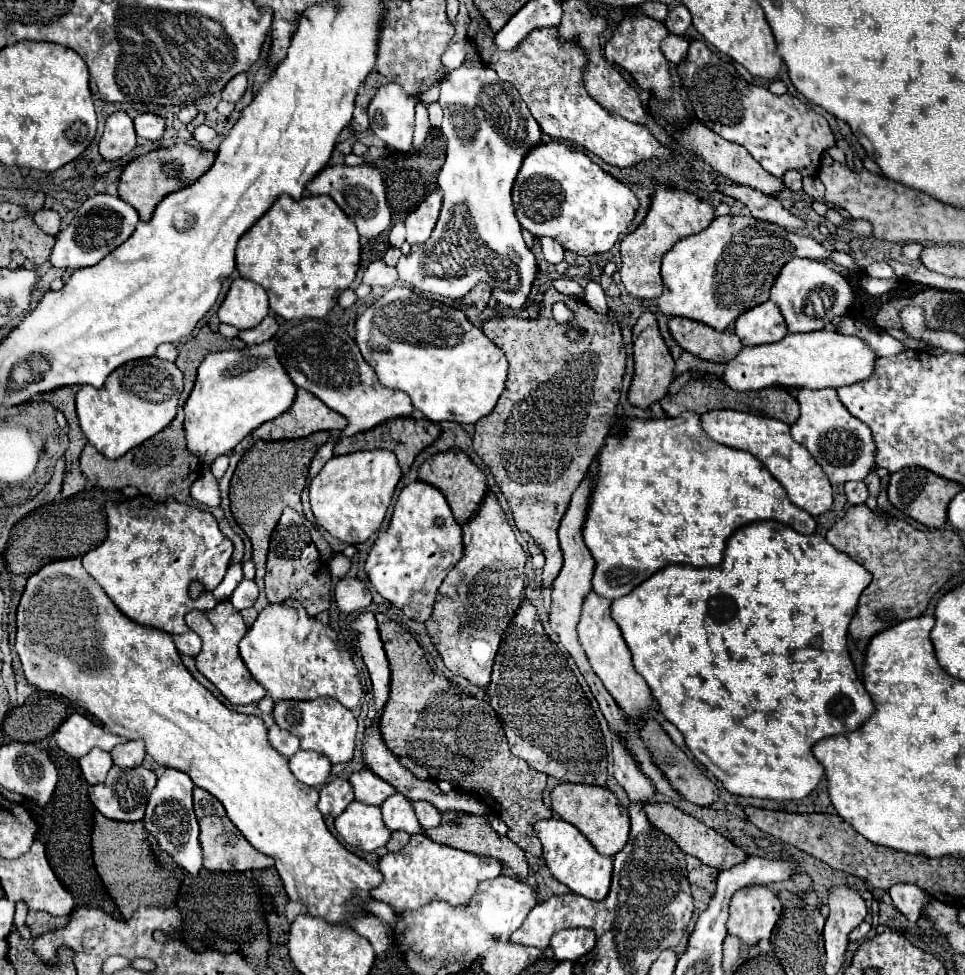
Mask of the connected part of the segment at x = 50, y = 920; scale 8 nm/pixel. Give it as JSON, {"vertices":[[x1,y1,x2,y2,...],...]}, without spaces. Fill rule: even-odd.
{"vertices":[[30,910,28,918,26,918,26,926,30,928,32,936,40,936,46,930,56,930,58,926,64,926,64,922,68,922,66,916,56,918,56,916,50,916,46,912,34,912,34,910]]}

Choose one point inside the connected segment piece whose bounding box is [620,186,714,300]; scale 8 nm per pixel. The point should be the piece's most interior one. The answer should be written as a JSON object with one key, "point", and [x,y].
{"point":[674,214]}

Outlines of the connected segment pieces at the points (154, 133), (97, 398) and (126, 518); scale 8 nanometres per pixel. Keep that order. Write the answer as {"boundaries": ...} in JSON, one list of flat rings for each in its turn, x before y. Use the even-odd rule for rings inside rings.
{"boundaries":[[[140,114,140,116,136,116,134,126,136,126,136,134,142,140,150,140,150,142,160,140,164,130,166,130,164,118,160,118,156,114]],[[150,356,150,358,140,358,140,360,132,360,132,362,122,364,106,378,102,388,82,386,76,396,76,412,82,432,86,434,88,442,106,458,120,458,128,450,132,450,134,446,146,442,148,438,152,438,154,434,164,430,176,416,178,398,184,388,182,376,184,374,180,372,180,368,174,362,166,362,156,356]],[[138,494,118,504,108,502,106,518,106,540,82,556,86,572,130,620,170,632,178,652,196,658,202,640,186,626,184,616,190,610,212,610,218,604,212,590,228,570,232,542,220,532,210,512,180,504,174,498,156,502],[192,582,204,586,204,592,196,600,188,594]]]}

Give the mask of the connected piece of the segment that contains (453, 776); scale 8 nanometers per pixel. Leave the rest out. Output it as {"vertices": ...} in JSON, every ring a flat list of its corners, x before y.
{"vertices":[[376,614,376,620,390,662,390,696,380,716,380,732,388,750,412,758,428,770,432,780,446,780,454,788,484,798,490,810,506,822,506,836,524,852,540,858,542,846,534,834,534,822,552,818,552,810,542,802,546,774,530,768,510,752,484,688,476,688,458,676,452,682,436,674,410,632,384,614]]}

